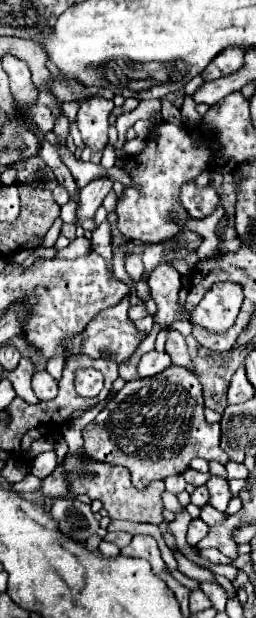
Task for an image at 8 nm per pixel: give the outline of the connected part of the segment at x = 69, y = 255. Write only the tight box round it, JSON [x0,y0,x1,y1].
[54,237,92,261]

